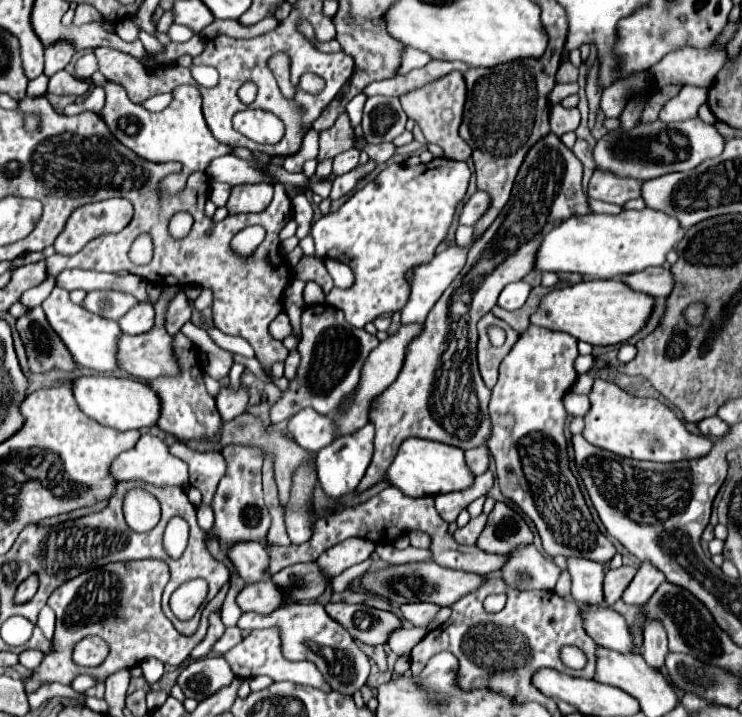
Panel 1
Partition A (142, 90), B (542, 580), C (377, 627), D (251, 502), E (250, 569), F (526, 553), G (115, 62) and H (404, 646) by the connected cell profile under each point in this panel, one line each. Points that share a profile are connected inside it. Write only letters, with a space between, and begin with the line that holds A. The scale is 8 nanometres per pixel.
A G
B F
C
D
E
H

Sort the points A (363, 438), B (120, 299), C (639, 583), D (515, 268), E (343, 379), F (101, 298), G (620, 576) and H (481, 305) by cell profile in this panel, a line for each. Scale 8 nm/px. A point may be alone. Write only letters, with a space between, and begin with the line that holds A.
A
B F
C
D H
E
G

